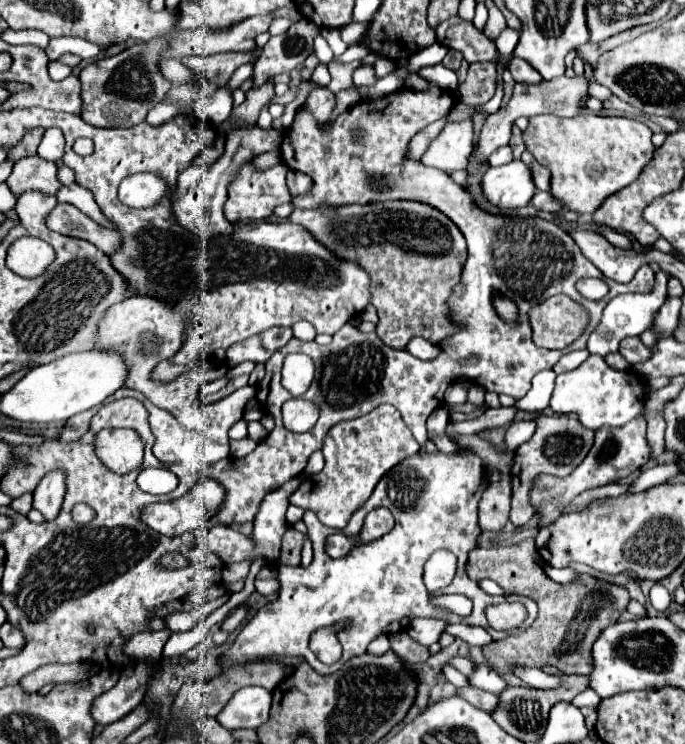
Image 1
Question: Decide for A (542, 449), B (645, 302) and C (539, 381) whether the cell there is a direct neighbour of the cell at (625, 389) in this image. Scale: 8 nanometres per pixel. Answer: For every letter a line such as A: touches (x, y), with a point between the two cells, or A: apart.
A: touches (576, 418)
B: touches (598, 354)
C: touches (552, 391)

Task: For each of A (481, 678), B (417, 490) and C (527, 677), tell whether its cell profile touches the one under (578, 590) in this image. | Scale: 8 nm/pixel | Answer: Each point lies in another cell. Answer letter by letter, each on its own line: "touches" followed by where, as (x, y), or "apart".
A: touches (497, 672)
B: touches (536, 606)
C: touches (525, 666)

